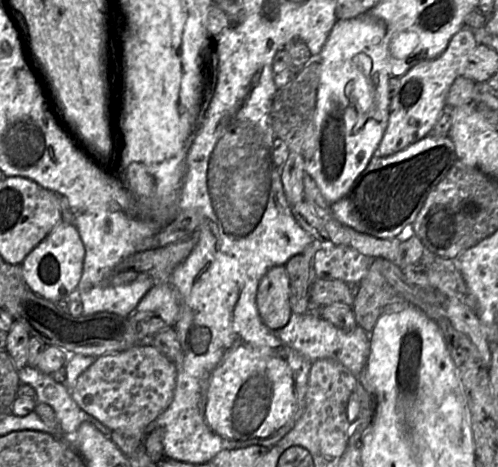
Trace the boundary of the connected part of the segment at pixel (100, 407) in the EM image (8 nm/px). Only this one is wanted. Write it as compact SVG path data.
M151 344L99 356L78 378L71 396L79 407L113 432L141 434L170 405L176 366Z

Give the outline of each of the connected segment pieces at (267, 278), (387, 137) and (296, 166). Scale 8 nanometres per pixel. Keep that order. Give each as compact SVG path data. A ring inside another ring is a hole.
M285 265L272 267L260 280L257 308L263 323L272 331L283 328L291 317L289 280Z
M463 27L452 36L440 56L416 64L399 78L399 89L390 100L388 125L374 156L393 155L431 134L451 85L462 74L469 53L477 45L473 31Z
M289 151L288 158L281 167L281 180L290 205L304 201L304 175L306 164L302 153Z

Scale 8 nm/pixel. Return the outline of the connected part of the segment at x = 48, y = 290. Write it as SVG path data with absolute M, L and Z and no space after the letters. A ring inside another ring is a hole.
M61 220L22 262L26 285L33 293L53 303L66 299L77 291L83 273L85 253L84 243L76 227Z

